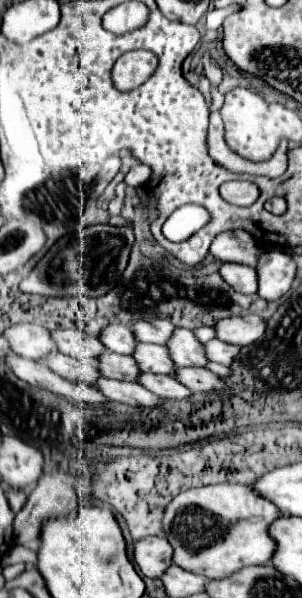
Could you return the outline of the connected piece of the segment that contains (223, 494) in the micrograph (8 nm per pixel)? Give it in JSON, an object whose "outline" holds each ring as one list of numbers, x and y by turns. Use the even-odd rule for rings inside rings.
{"outline":[[207,485,179,493,167,507,163,531,173,547,173,563,205,575,223,579,247,565,265,565,277,551,269,535,273,521,283,517,277,505,261,499,249,485]]}

